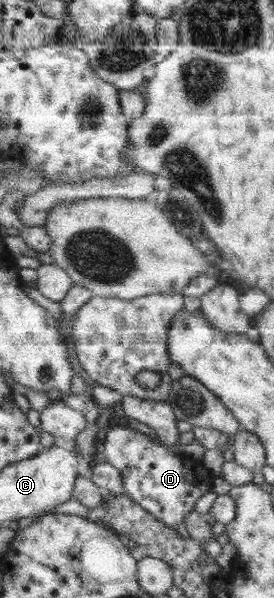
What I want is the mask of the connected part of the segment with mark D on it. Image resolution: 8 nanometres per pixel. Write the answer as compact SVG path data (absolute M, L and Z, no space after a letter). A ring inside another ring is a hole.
M122 423L111 427L106 434L102 448L106 460L122 472L125 493L169 526L182 528L187 515L196 511L196 501L202 499L214 487L216 475L203 464L202 459L187 458L183 453L174 453L170 446L162 442L156 443L150 435L127 428Z

